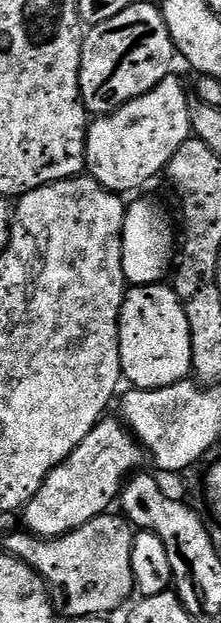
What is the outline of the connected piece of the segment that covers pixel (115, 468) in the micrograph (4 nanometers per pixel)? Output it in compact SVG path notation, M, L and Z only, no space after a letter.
M102 418L101 422L83 437L83 441L59 464L45 479L44 485L35 493L35 497L23 508L25 515L24 526L34 535L40 535L42 539L58 539L61 535L71 533L83 525L87 525L95 517L106 514L109 507L118 502L123 484L138 470L141 462L146 462L147 452L137 441L136 435L120 418Z

